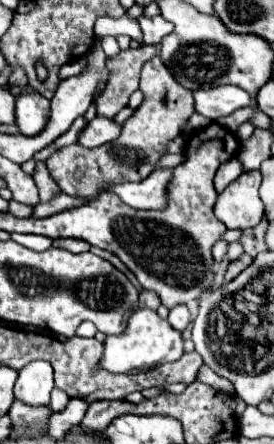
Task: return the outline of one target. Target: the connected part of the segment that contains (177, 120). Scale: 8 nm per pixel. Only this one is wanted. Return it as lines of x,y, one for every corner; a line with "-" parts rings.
155,55
141,69
143,103
135,113
121,125
121,135
105,145
95,149
85,149
81,145
69,145
53,153
45,163
49,173
59,183
61,191
73,197
95,197
109,187
109,183
139,183
151,175
159,159
167,153
169,141
183,133
183,127
191,113
195,111
193,93
183,89
173,75
165,69
161,59

